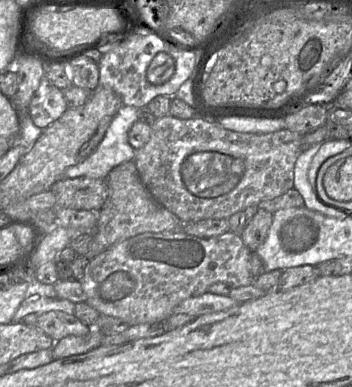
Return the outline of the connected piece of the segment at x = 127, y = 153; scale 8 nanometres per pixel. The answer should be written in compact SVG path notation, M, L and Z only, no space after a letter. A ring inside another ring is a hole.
M121 106L97 149L82 162L69 167L64 177L105 179L114 167L132 161L135 149L128 142L128 132L136 121L137 108Z

